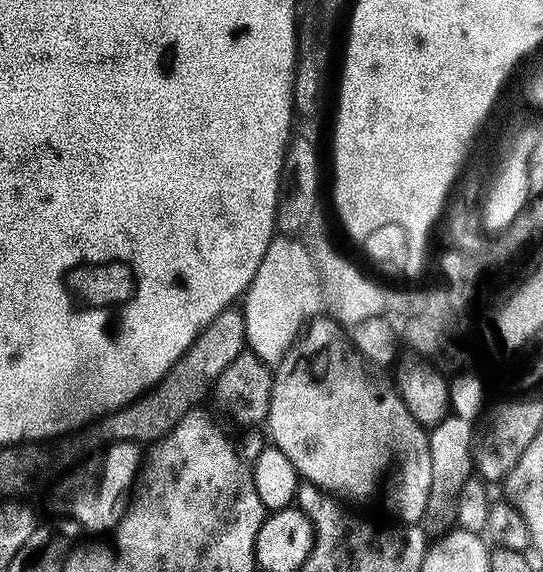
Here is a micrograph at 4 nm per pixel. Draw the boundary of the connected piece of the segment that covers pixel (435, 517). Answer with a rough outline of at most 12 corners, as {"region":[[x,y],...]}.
{"region":[[446,418],[428,432],[427,528],[454,523],[473,468],[471,428]]}

